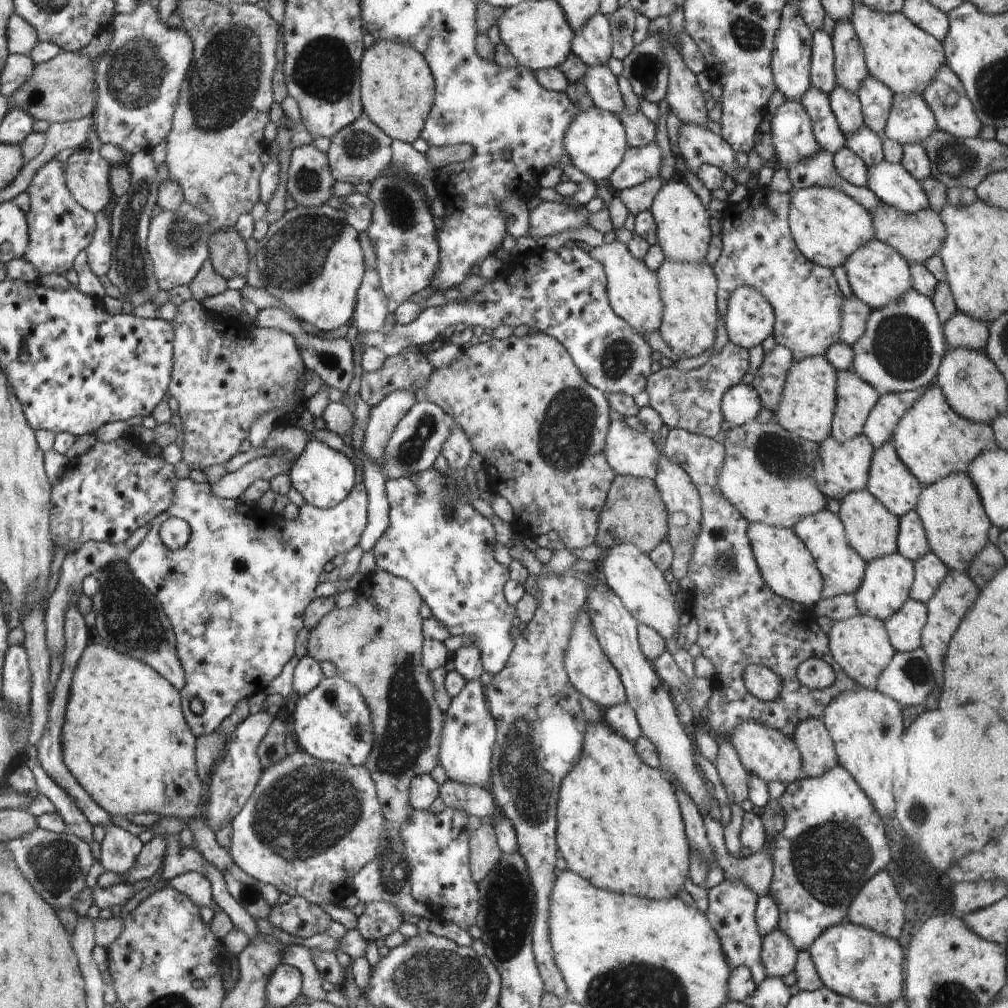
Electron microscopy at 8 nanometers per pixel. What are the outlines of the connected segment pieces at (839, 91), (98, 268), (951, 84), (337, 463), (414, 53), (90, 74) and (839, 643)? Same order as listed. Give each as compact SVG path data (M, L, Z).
M837 84L828 96L832 112L845 137L865 126L861 102L856 93L848 92Z
M102 211L96 214L97 226L93 240L86 248L87 261L91 271L97 276L105 275L109 272L112 260L111 250L111 224L110 211Z
M944 64L921 94L930 107L937 128L955 137L978 137L983 124L978 120L963 84Z
M314 438L308 440L299 458L293 462L288 475L291 486L300 492L305 502L321 509L340 505L356 488L354 466L352 466L352 462L348 460L348 457L328 447L325 442Z
M408 40L372 41L362 58L362 102L366 116L391 139L411 144L424 132L436 100L436 79L428 60Z
M61 51L48 62L35 64L32 76L10 98L10 106L18 105L31 114L33 119L38 118L49 123L76 121L82 116L94 116L94 106L97 106L94 81L94 59L78 52Z
M862 614L852 618L848 616L843 621L836 621L827 635L830 652L846 676L861 687L876 691L880 673L890 664L896 652L891 645L885 622Z

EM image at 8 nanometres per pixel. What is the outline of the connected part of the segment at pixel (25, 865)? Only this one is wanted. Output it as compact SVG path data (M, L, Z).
M38 826L24 837L8 842L6 846L14 854L14 860L18 862L22 874L30 878L34 890L38 890L38 894L47 903L60 910L71 908L76 912L74 906L77 896L86 887L86 876L96 861L87 842L71 833L51 833Z

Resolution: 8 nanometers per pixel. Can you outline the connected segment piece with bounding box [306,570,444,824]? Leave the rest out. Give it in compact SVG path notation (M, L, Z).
M380 570L364 576L354 592L356 592L357 597L348 608L332 609L328 614L326 614L326 616L324 616L324 618L322 618L322 620L320 620L318 626L310 631L308 648L306 648L306 650L308 650L308 655L315 658L319 663L322 661L328 661L334 664L340 678L354 683L354 686L357 686L360 694L364 697L364 700L370 709L375 739L372 750L363 765L369 769L370 774L376 781L377 794L380 797L380 803L383 807L384 814L392 823L405 823L406 821L409 821L409 818L414 814L414 808L409 801L410 784L412 784L414 777L423 774L430 774L432 768L438 764L438 744L441 744L440 730L444 730L442 728L442 720L444 720L444 716L442 716L442 712L440 712L440 708L438 708L438 704L436 704L435 694L433 693L433 684L429 677L429 670L426 670L426 667L422 666L423 662L420 662L420 650L423 650L422 618L420 618L422 600L420 600L420 592L409 580Z

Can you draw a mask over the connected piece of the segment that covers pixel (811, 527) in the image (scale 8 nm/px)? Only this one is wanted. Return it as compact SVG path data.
M825 509L800 519L792 529L816 561L823 580L821 598L832 598L833 596L840 596L840 594L855 594L862 584L867 563L849 545L839 515Z

